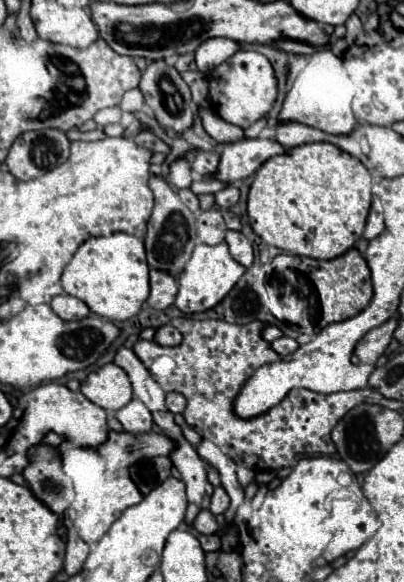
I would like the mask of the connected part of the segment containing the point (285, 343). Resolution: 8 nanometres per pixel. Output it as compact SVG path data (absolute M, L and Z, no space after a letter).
M281 337L281 339L275 339L271 345L273 345L273 349L275 349L281 357L287 357L289 353L293 353L293 351L299 347L299 343L297 343L295 339L291 339L291 337Z

